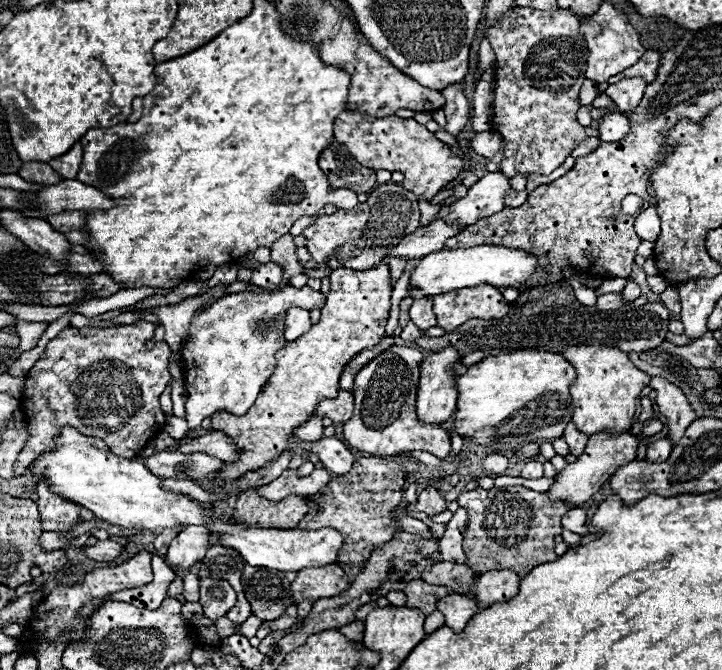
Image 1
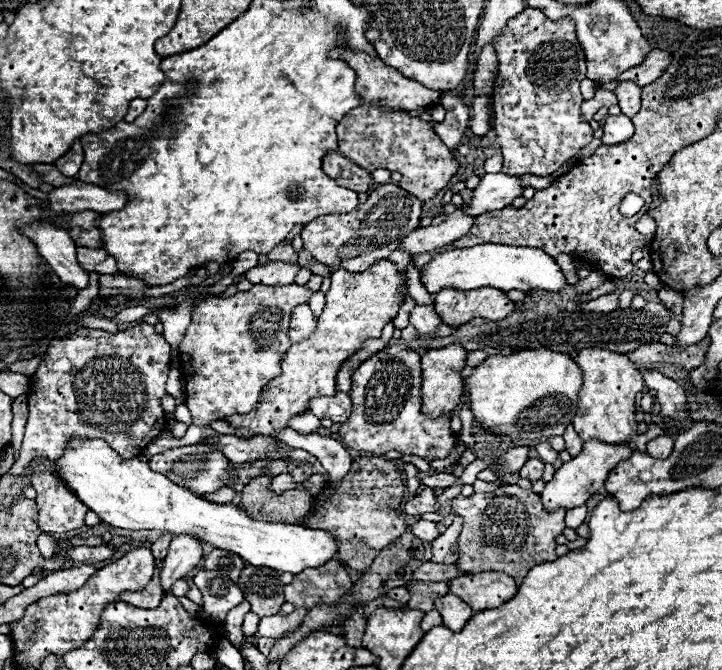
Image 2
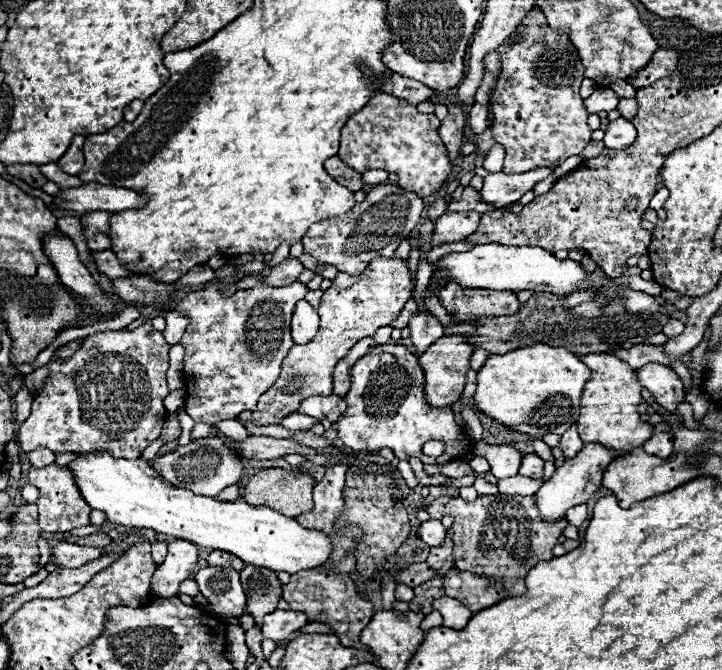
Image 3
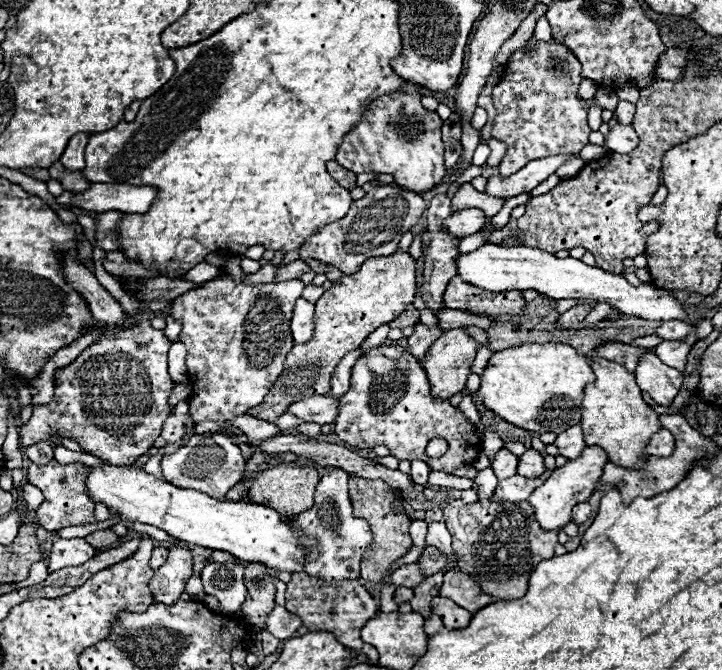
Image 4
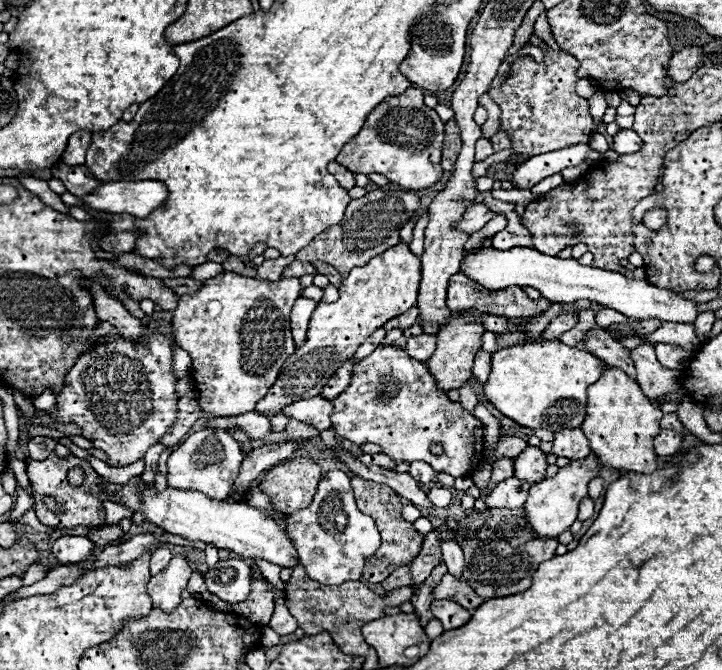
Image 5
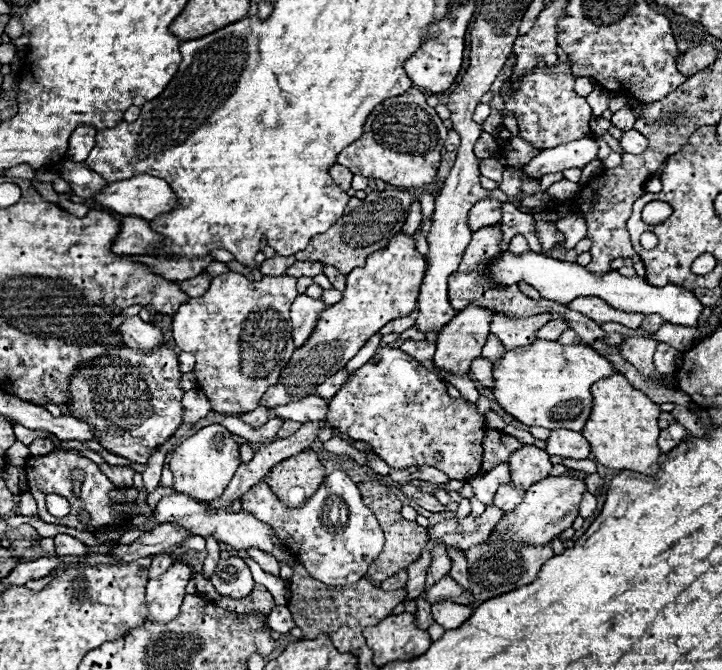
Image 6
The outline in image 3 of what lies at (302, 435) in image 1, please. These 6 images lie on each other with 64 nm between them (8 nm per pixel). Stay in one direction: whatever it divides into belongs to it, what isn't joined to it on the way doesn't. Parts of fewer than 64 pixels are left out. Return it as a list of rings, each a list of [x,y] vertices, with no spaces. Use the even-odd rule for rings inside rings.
[[[288,414],[280,424],[284,426],[284,428],[288,428],[288,430],[308,430],[312,424],[314,424],[316,420],[314,418],[310,418],[310,416],[304,416],[304,414]]]

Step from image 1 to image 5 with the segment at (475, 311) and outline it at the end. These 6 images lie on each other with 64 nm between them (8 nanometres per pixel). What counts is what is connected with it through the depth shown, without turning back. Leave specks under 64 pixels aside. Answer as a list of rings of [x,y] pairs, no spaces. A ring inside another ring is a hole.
[[[458,272],[452,276],[448,284],[448,308],[452,312],[464,312],[464,310],[478,310],[484,314],[496,314],[496,316],[506,316],[506,318],[528,318],[536,316],[552,306],[552,302],[541,297],[540,300],[530,300],[522,288],[510,286],[508,290],[484,290],[484,286],[472,282],[464,272]]]

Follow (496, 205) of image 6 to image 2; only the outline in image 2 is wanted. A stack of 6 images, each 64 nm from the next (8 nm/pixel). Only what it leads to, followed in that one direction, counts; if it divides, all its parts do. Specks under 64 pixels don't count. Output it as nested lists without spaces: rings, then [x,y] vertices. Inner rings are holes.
[[[454,210],[452,214],[438,214],[432,218],[428,228],[416,228],[412,234],[408,234],[408,238],[402,240],[400,246],[412,256],[418,256],[456,242],[456,238],[468,234],[474,222],[476,218],[466,216],[462,210]]]

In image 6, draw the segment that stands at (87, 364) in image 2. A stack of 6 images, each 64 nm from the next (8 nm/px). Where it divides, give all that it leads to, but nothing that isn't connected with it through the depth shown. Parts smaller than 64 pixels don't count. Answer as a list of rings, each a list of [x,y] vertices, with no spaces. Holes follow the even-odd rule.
[[[132,348],[112,350],[92,360],[90,366],[76,370],[70,380],[72,404],[66,412],[94,424],[98,442],[116,456],[146,464],[152,450],[164,444],[182,424],[184,390],[180,388],[180,378],[178,356],[170,348],[152,352]]]

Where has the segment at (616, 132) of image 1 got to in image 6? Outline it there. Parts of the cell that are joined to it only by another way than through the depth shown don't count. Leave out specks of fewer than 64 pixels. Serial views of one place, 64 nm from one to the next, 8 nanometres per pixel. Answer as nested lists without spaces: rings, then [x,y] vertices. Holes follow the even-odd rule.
[[[628,130],[628,132],[624,132],[620,146],[628,154],[642,154],[648,148],[648,138],[644,138],[638,130]]]

